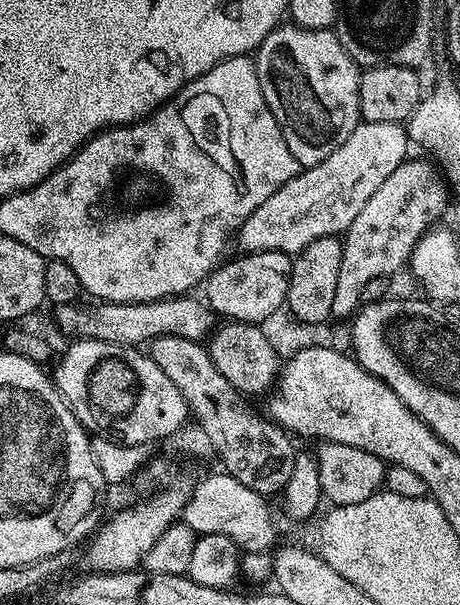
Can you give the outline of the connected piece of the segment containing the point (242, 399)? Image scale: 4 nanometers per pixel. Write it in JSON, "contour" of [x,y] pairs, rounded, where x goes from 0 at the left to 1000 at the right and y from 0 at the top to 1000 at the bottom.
{"contour":[[[359,554],[326,562],[322,585],[330,597],[339,597],[339,603],[348,603],[348,610],[357,610],[365,630],[374,630],[383,643],[391,643],[420,698],[439,704],[446,716],[459,722],[472,757],[483,757],[480,770],[493,783],[576,821],[591,820],[596,798],[617,802],[630,793],[643,757],[643,745],[630,740],[633,721],[593,691],[576,693],[565,681],[552,679],[550,669],[543,668],[550,664],[528,648],[513,645],[487,623],[487,617],[478,617],[478,610],[470,610],[454,579],[433,562]]]}

